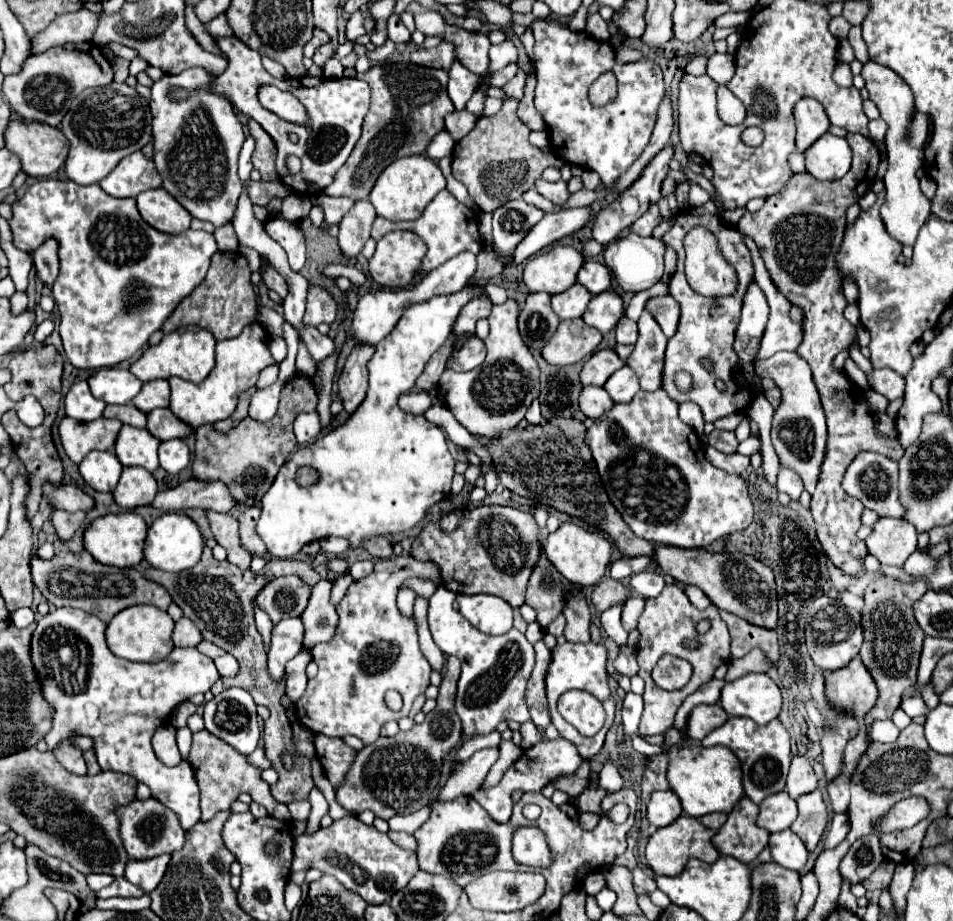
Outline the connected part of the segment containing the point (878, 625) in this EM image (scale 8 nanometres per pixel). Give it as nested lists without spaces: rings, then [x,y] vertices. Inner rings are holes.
[[[886,576],[876,578],[866,590],[864,612],[862,612],[864,644],[860,650],[860,658],[868,666],[870,674],[874,676],[874,680],[878,684],[878,690],[880,690],[880,698],[876,702],[876,706],[864,718],[868,744],[872,744],[872,738],[870,738],[872,724],[876,720],[892,718],[894,710],[900,706],[902,692],[916,682],[918,658],[922,652],[924,632],[922,632],[922,628],[918,628],[918,622],[914,620],[912,604],[916,600],[920,600],[926,594],[926,590],[928,590],[926,580],[916,578],[914,584],[906,584],[906,582],[886,578]]]

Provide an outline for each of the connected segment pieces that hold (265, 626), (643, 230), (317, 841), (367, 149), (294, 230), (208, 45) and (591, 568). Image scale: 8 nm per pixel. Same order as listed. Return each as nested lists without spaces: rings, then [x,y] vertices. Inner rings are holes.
[[[254,600],[253,606],[256,628],[258,628],[258,632],[262,634],[264,644],[266,644],[266,648],[268,648],[268,646],[270,646],[270,632],[272,632],[272,628],[274,628],[274,624],[272,624],[272,620],[270,620],[268,614],[258,606],[256,600]]]
[[[654,204],[644,216],[640,216],[640,218],[630,226],[630,230],[632,230],[634,234],[640,234],[640,236],[650,236],[652,230],[654,230],[660,222],[662,222],[662,218],[660,218],[658,206]]]
[[[342,818],[314,834],[294,838],[292,872],[306,868],[316,868],[322,874],[334,876],[344,888],[356,892],[368,904],[384,904],[394,892],[402,890],[410,882],[410,878],[418,872],[418,862],[412,850],[396,846],[388,834],[378,832],[374,826],[366,826],[358,818]]]
[[[396,62],[396,64],[376,64],[368,74],[358,74],[364,82],[370,84],[372,88],[372,104],[370,112],[364,118],[364,130],[362,136],[352,150],[350,158],[346,160],[344,168],[338,170],[336,180],[324,190],[328,196],[352,196],[356,200],[362,200],[368,196],[370,188],[374,186],[376,178],[380,172],[394,160],[402,156],[412,156],[412,154],[424,154],[430,140],[444,130],[444,116],[454,112],[454,104],[450,102],[446,94],[446,84],[448,84],[448,72],[438,70],[438,68],[426,68],[426,66],[416,66],[412,62]]]
[[[280,218],[278,220],[268,220],[266,222],[266,232],[272,240],[276,240],[284,248],[284,252],[288,254],[290,268],[294,272],[298,272],[306,262],[306,244],[304,244],[300,224],[280,220]]]
[[[186,6],[185,19],[187,27],[204,50],[227,58],[226,55],[219,49],[214,39],[208,34],[208,32],[206,32],[203,24],[198,20],[194,13],[194,6]]]
[[[564,522],[556,532],[548,534],[546,538],[546,546],[544,546],[550,562],[558,568],[558,572],[580,586],[590,586],[590,584],[598,584],[606,572],[606,566],[612,562],[612,546],[610,542],[600,534],[600,532],[592,532],[586,530],[578,524],[572,522]]]

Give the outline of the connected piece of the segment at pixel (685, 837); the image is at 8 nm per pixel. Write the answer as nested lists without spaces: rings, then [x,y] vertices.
[[[680,816],[678,820],[674,820],[670,826],[658,828],[650,838],[648,838],[648,846],[646,846],[646,860],[650,864],[650,868],[654,870],[654,874],[662,874],[662,876],[678,876],[676,872],[682,872],[686,866],[688,858],[698,858],[704,862],[716,862],[718,860],[718,850],[712,844],[712,836],[714,830],[706,828],[704,824],[700,824],[696,818],[690,816]]]

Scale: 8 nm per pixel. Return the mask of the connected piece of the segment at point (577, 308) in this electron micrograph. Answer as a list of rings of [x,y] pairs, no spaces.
[[[574,284],[568,290],[552,296],[552,310],[560,316],[560,320],[580,318],[586,310],[590,298],[592,298],[592,294],[584,286]]]

